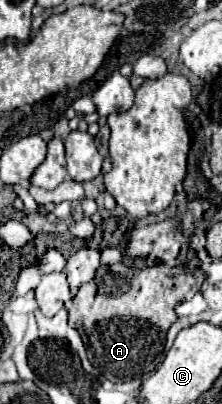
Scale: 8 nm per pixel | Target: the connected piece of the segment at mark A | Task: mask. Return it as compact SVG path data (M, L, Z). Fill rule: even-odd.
M124 263L102 265L96 277L78 289L68 323L82 333L90 363L108 381L132 381L162 363L166 331L176 321L174 307L191 300L205 278L200 267L186 267L183 263L173 267L160 263L138 271Z

